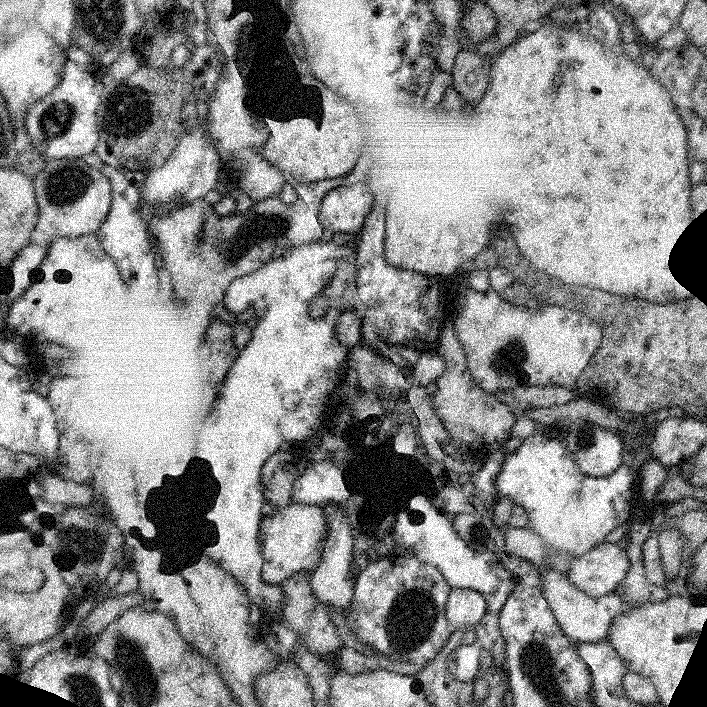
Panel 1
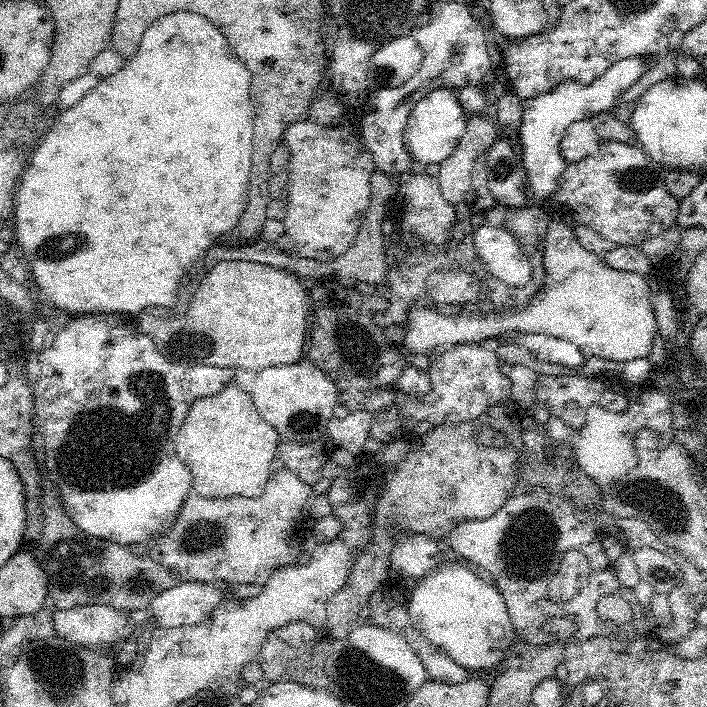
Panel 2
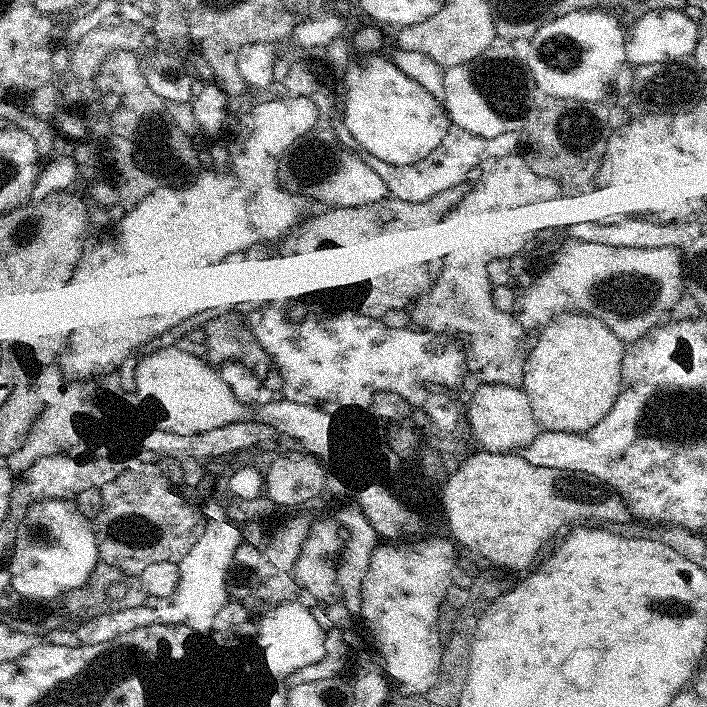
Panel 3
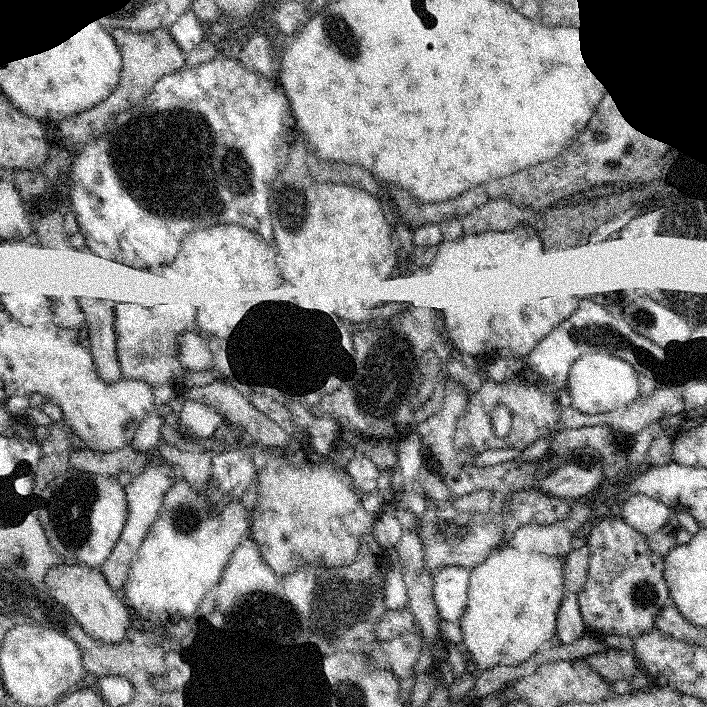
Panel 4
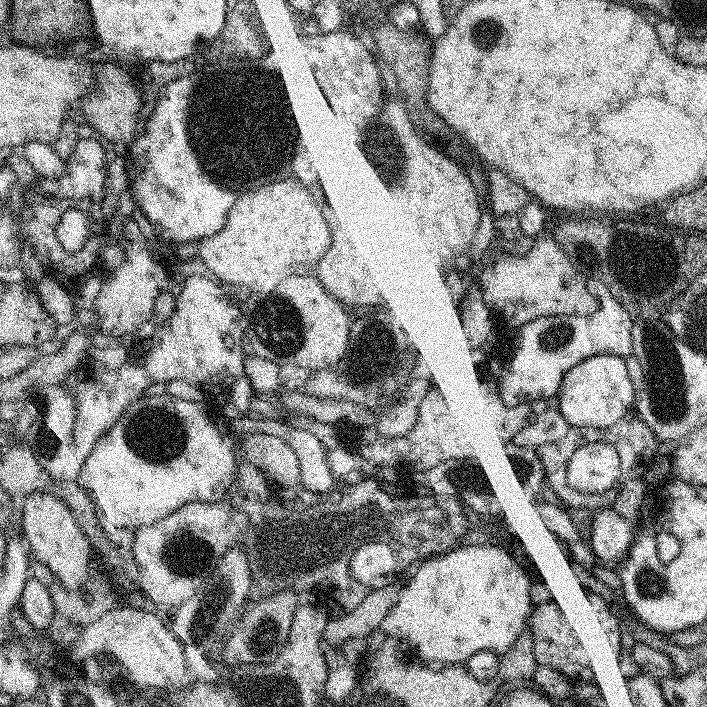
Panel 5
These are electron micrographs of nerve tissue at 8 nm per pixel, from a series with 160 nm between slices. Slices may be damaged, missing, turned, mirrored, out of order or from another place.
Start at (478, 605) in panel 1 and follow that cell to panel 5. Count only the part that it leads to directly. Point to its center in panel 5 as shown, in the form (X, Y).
(611, 536)

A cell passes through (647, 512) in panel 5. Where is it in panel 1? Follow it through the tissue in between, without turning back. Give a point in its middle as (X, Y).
(386, 706)

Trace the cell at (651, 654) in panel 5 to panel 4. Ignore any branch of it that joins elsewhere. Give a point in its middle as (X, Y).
(669, 619)

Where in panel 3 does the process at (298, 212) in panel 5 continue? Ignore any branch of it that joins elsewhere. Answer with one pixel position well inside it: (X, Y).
(574, 376)

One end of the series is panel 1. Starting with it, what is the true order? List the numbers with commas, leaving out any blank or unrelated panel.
1, 3, 2, 4, 5

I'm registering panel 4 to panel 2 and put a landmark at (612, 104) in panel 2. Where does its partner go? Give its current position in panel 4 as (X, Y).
(700, 531)

